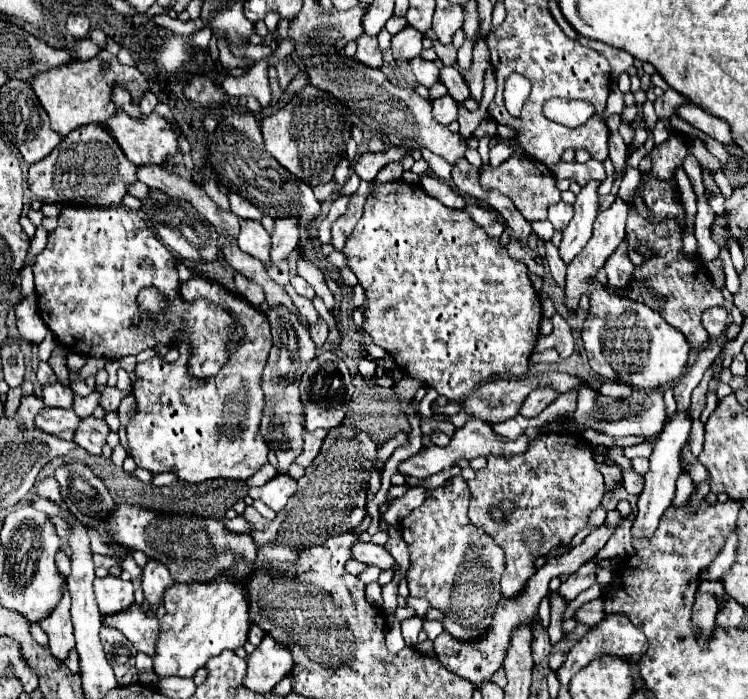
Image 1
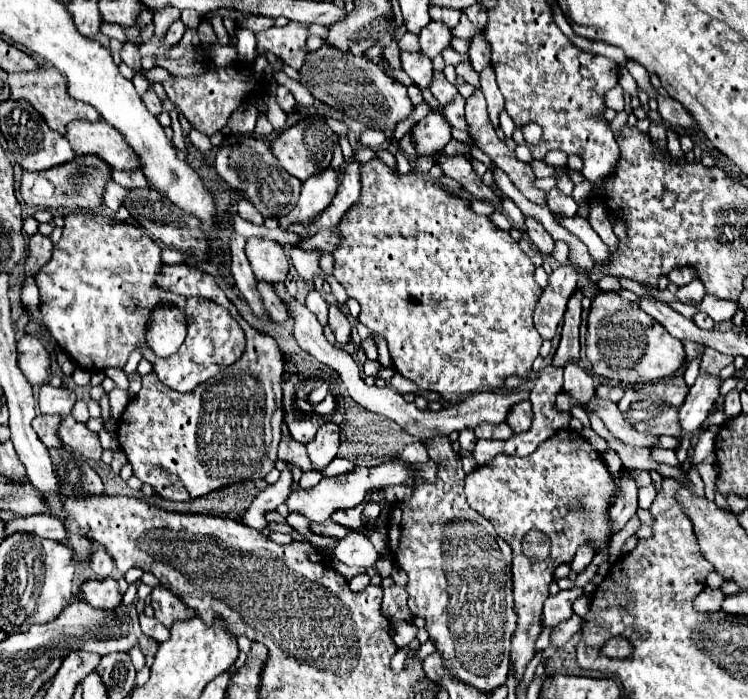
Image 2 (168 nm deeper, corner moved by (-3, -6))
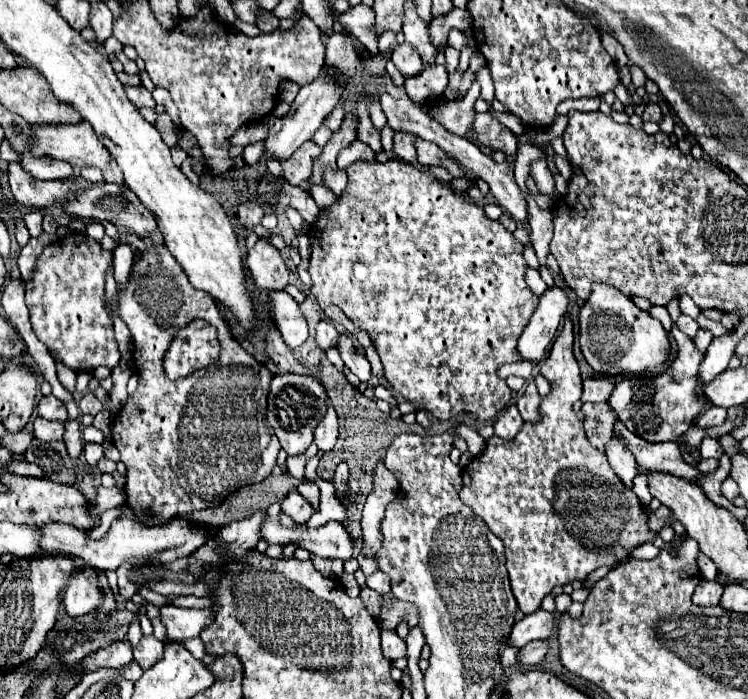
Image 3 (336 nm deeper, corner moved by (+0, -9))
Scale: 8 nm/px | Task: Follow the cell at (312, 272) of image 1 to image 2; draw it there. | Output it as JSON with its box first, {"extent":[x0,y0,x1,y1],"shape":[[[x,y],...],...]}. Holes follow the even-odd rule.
{"extent":[329,305,351,345],"shape":[[[337,305],[329,307],[329,327],[335,333],[337,343],[341,343],[341,345],[351,343],[351,325]]]}

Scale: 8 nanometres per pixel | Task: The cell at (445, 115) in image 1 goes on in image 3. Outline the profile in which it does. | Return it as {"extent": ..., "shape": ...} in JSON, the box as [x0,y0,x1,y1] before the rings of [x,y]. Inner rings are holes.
{"extent":[394,132,420,166],"shape":[[[396,132],[394,134],[394,152],[404,162],[420,166],[418,154],[416,154],[416,136],[412,136],[410,132]]]}

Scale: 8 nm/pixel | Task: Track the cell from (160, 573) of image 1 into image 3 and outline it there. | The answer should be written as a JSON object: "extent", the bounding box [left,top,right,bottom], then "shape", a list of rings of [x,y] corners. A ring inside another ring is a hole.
{"extent":[160,604,208,642],"shape":[[[174,604],[160,606],[160,620],[166,626],[168,640],[184,642],[200,634],[200,628],[208,624],[208,612],[204,610],[186,610]]]}

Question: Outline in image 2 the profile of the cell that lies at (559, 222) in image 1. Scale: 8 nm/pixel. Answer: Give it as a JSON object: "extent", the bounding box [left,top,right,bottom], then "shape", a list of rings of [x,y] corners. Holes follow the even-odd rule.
{"extent":[547,187,577,217],"shape":[[[557,187],[547,193],[547,207],[551,211],[561,213],[561,215],[567,215],[567,217],[573,217],[577,213],[577,203],[573,201],[573,197],[561,193]]]}

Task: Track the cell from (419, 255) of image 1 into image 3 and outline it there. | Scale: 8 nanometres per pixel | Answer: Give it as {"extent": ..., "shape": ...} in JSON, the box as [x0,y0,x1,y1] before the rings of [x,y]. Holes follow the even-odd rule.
{"extent":[308,158,538,422],"shape":[[[392,158],[384,164],[380,162],[354,162],[346,168],[348,172],[348,186],[342,192],[342,196],[336,200],[334,206],[320,212],[318,220],[310,228],[312,238],[312,258],[308,272],[312,276],[312,296],[320,304],[320,308],[326,308],[330,304],[336,304],[360,330],[366,330],[370,338],[374,340],[380,360],[384,364],[384,376],[394,386],[394,390],[406,398],[412,404],[418,404],[432,412],[436,418],[448,420],[458,414],[474,414],[478,422],[486,422],[496,418],[498,412],[502,412],[510,404],[510,388],[508,384],[498,376],[498,368],[504,364],[520,362],[520,352],[516,348],[520,332],[524,330],[524,324],[528,322],[528,316],[532,314],[532,308],[536,308],[538,296],[528,288],[524,282],[526,272],[526,260],[522,256],[522,244],[498,222],[484,216],[484,210],[468,202],[464,196],[456,194],[448,186],[440,184],[432,174],[418,170],[416,166],[402,162],[400,158]]]}

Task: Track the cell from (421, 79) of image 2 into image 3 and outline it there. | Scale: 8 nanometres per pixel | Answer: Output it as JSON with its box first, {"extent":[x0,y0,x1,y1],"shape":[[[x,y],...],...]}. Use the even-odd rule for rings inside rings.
{"extent":[390,44,424,78],"shape":[[[398,44],[394,50],[392,50],[392,56],[390,60],[394,62],[394,66],[408,78],[408,76],[418,76],[422,70],[424,70],[424,62],[420,60],[418,52],[408,44]]]}

